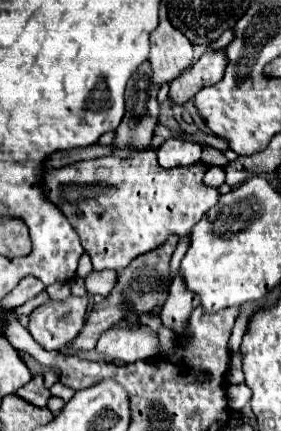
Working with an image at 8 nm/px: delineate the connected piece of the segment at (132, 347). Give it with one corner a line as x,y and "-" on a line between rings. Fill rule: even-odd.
111,328
101,334
95,350
109,360
137,362
157,354
157,334
151,328

